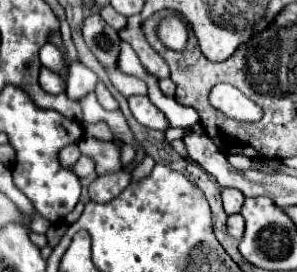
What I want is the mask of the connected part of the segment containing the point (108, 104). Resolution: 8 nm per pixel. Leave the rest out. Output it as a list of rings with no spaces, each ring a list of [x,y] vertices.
[[[98,81],[98,83],[96,83],[96,95],[98,95],[100,105],[102,105],[106,111],[114,111],[114,109],[118,109],[116,99],[112,97],[112,93],[106,89],[106,85],[104,85],[102,81]]]

